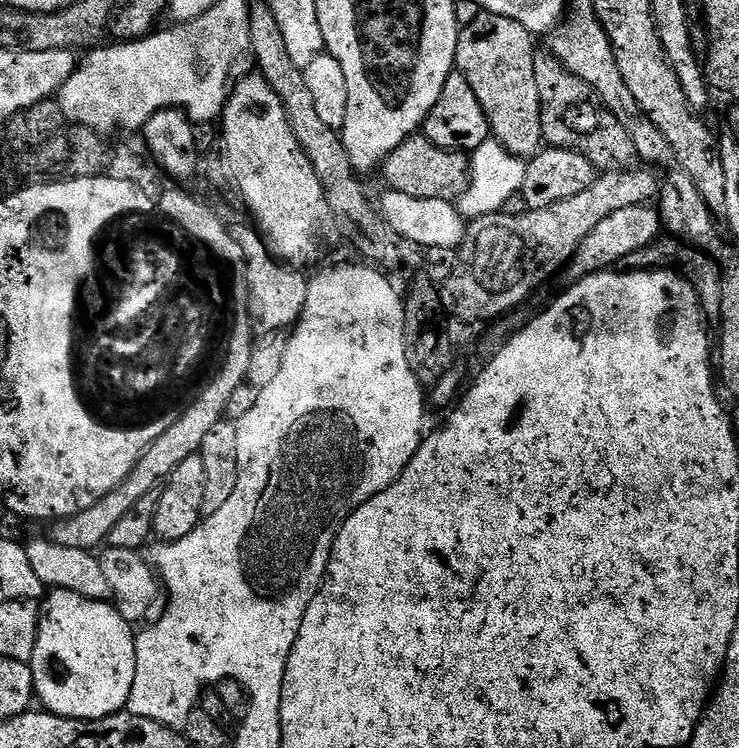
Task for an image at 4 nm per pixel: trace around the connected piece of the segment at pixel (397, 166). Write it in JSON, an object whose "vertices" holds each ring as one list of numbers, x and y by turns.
{"vertices":[[423,134,408,137,382,165,387,187,394,192,410,194,410,198,438,198,455,201,468,189,470,160,465,153,451,152,429,142]]}

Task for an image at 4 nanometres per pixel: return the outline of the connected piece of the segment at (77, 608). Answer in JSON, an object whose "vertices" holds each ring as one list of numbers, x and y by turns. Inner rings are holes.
{"vertices":[[53,588,43,597,42,611,40,613,40,625,38,626,38,638,34,646,34,654,30,661,32,677,34,678,34,692,47,711,52,712,55,716,65,716,71,720,101,720,107,716,114,715,115,712,123,712,127,709,130,690,134,686,134,674,136,673,136,638,137,633,133,625,122,618,122,614,116,608,115,604,108,600,91,600,82,598,82,594,74,594,65,588]]}

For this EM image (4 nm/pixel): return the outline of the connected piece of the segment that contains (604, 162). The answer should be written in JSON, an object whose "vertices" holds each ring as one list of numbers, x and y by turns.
{"vertices":[[550,50,534,54,534,78,540,91,540,121,544,144,582,154,600,172,626,172,637,163,634,138,586,82,568,70]]}

